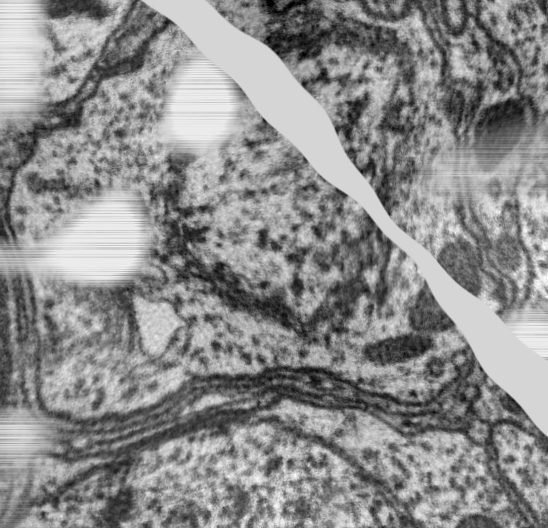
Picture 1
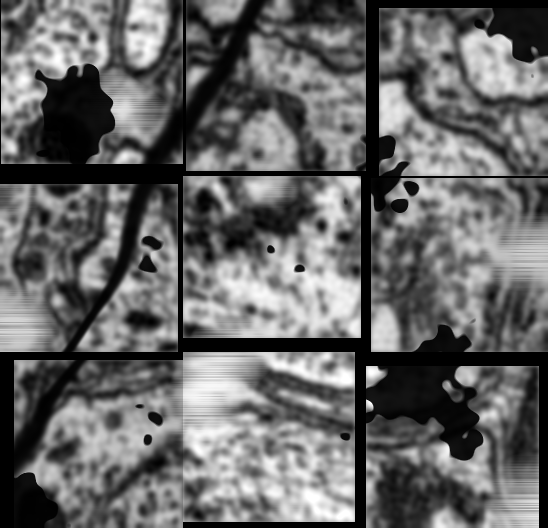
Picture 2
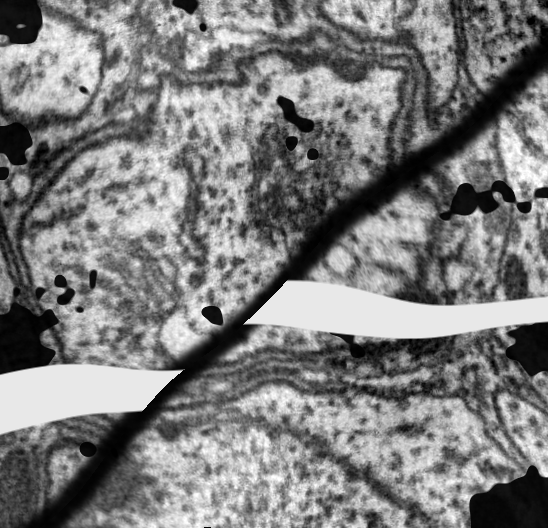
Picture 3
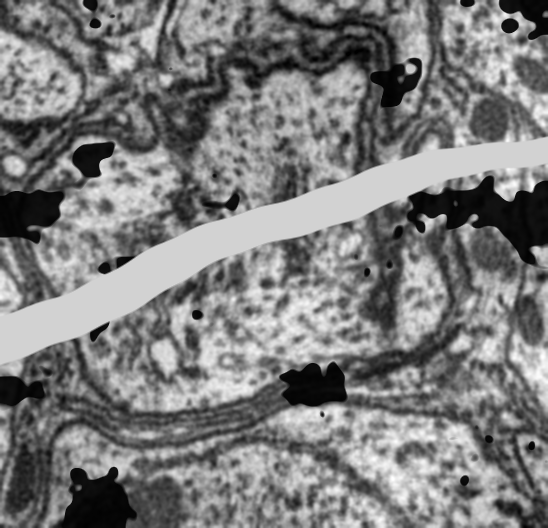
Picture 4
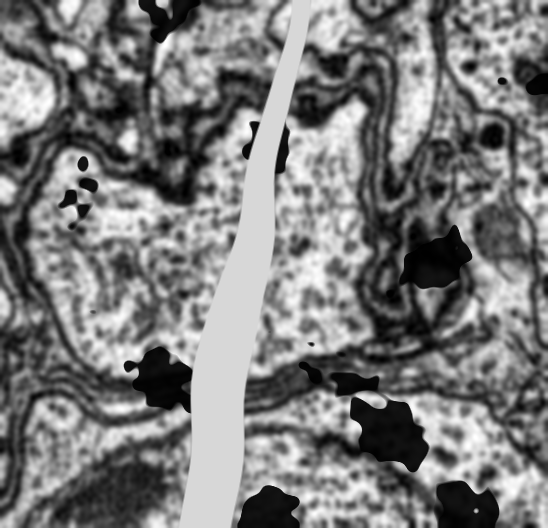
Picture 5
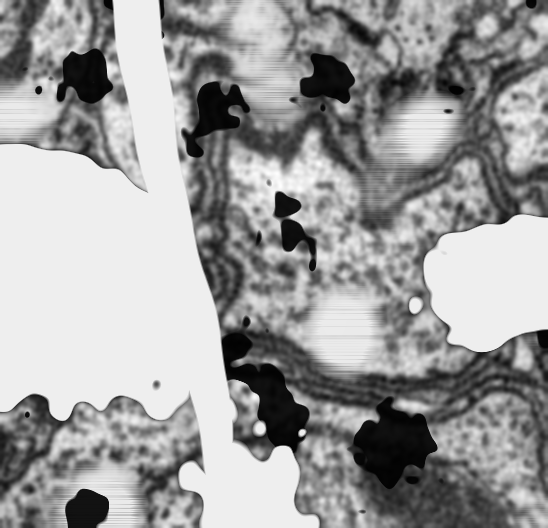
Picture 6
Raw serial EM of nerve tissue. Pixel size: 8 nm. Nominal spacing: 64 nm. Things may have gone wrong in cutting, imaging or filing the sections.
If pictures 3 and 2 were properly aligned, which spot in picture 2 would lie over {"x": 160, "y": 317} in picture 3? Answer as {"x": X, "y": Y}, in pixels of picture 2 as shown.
{"x": 398, "y": 311}

